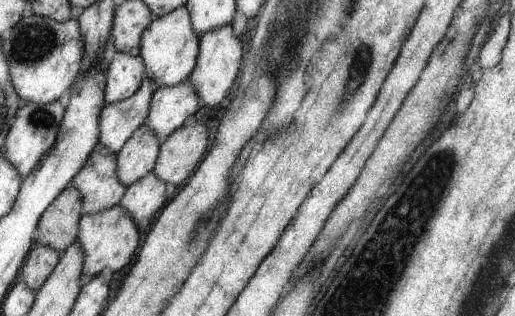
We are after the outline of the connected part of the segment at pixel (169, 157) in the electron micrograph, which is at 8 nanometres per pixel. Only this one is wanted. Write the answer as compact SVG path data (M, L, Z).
M198 119L194 124L180 127L162 141L154 174L160 180L168 181L171 189L180 189L194 174L198 162L205 158L208 144L204 120Z

